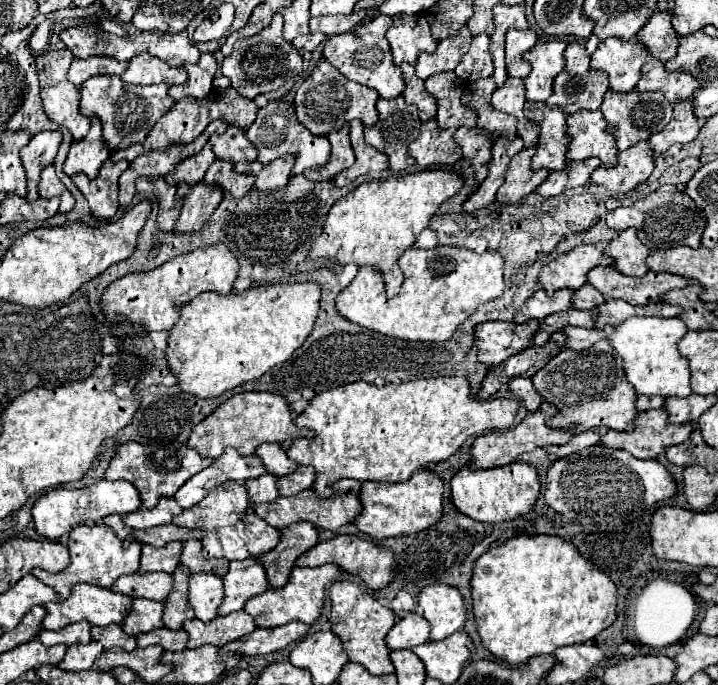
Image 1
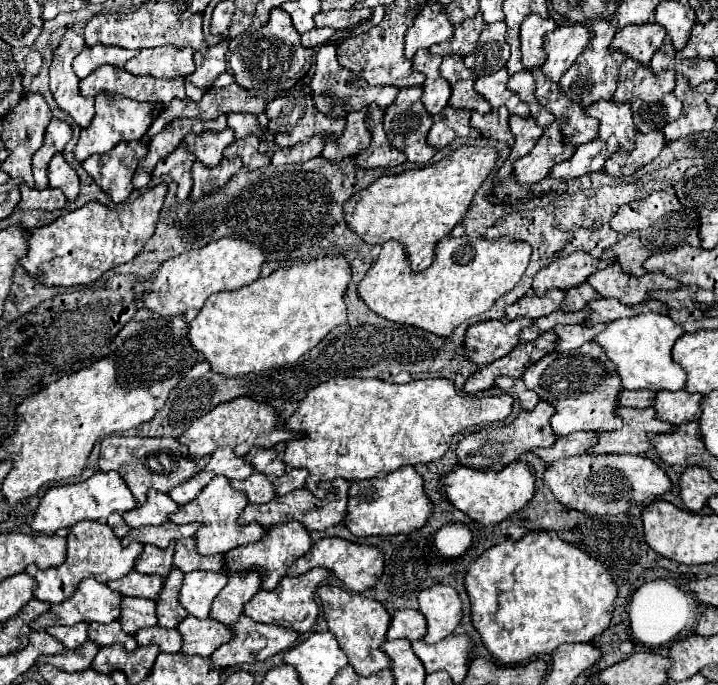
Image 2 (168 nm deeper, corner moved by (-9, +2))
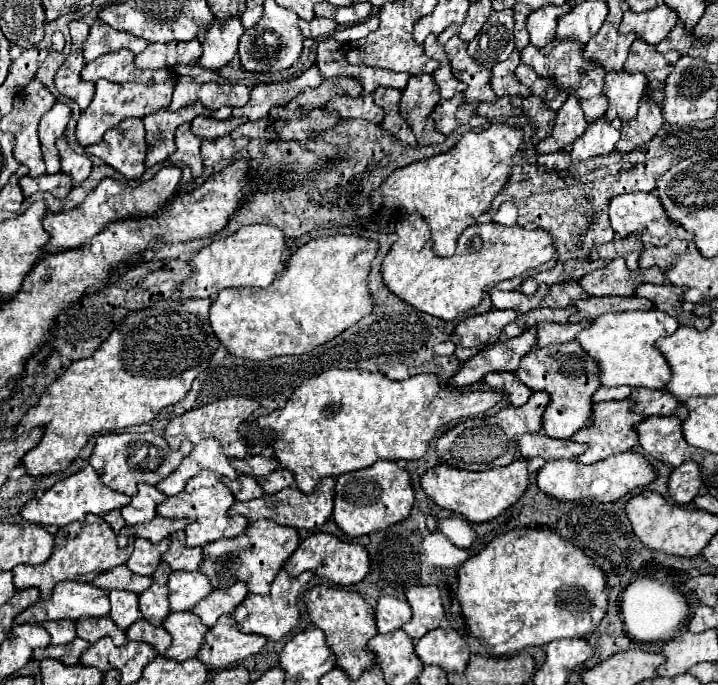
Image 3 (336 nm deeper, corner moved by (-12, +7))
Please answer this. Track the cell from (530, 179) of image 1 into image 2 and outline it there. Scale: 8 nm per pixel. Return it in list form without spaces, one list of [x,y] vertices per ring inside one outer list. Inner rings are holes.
[[[555,120],[549,128],[545,128],[537,146],[523,158],[515,162],[515,178],[521,184],[535,184],[543,180],[557,162],[569,160],[575,152],[575,146],[565,144],[565,136],[561,132],[561,124],[565,120]]]

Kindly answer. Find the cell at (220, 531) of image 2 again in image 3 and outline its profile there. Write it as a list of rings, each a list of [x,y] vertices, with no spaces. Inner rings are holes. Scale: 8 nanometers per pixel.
[[[200,471],[196,477],[192,477],[186,485],[186,489],[180,495],[168,497],[160,507],[158,507],[158,515],[162,517],[170,517],[170,519],[188,519],[190,523],[186,525],[186,545],[188,547],[204,547],[212,541],[218,539],[232,539],[238,537],[246,531],[248,527],[248,519],[244,517],[230,517],[228,511],[230,507],[236,503],[232,491],[220,481],[220,477],[214,471]]]

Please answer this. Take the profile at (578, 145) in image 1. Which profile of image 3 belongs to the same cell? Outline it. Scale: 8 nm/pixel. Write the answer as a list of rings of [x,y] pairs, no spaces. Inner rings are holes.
[[[606,73],[604,79],[604,95],[610,101],[610,107],[606,111],[606,121],[620,119],[622,123],[628,123],[636,119],[640,99],[646,89],[646,77],[642,73]]]

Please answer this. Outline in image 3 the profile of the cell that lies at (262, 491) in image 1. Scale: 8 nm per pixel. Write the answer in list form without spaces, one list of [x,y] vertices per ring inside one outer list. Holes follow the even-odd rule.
[[[238,475],[234,481],[232,481],[232,479],[226,479],[226,477],[224,477],[222,481],[228,485],[230,491],[234,491],[234,497],[236,497],[238,501],[250,501],[250,499],[254,499],[254,497],[262,497],[262,495],[264,495],[264,491],[262,491],[262,487],[258,485],[256,477]]]

